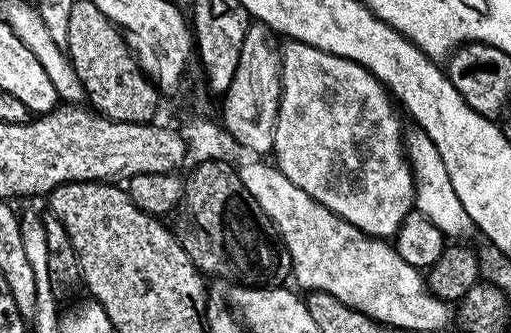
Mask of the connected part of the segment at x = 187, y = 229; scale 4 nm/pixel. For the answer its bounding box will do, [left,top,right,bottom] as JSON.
[173,162,292,287]

